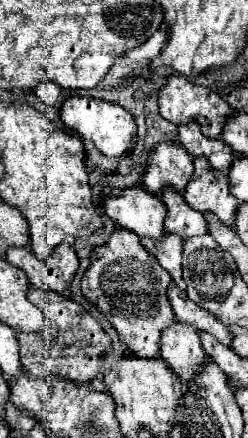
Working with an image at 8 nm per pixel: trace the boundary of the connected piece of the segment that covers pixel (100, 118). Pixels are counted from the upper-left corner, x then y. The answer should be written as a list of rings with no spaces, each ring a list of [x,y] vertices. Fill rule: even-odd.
[[[68,98],[62,104],[60,118],[64,126],[78,134],[84,142],[86,148],[86,166],[88,168],[98,168],[104,174],[110,174],[118,168],[122,160],[128,160],[132,150],[136,148],[132,142],[136,138],[136,122],[128,110],[124,110],[118,104],[106,102],[106,100],[96,100],[96,98]],[[130,150],[130,154],[128,154]]]

